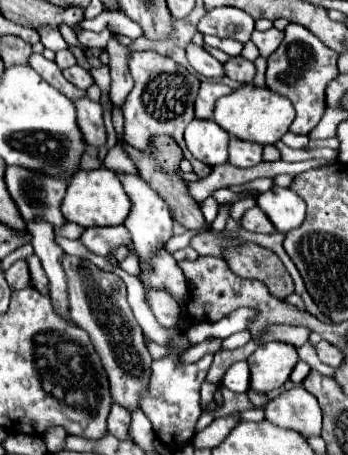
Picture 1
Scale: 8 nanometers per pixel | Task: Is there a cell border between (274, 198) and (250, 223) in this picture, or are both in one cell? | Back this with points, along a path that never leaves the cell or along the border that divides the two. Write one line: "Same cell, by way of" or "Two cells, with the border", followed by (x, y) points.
Two cells, with the border (256, 206), (266, 213), (274, 228), (277, 228), (278, 233)

